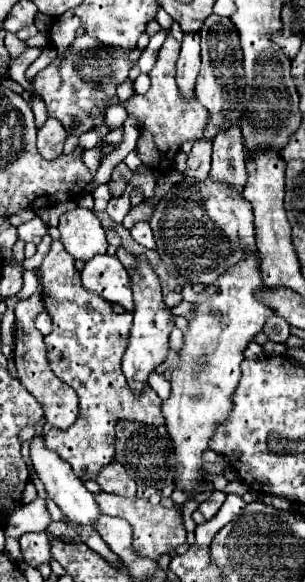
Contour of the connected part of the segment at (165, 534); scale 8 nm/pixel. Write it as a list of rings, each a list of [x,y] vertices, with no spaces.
[[[96,493],[94,495],[96,503],[100,511],[104,515],[112,517],[122,517],[130,523],[132,532],[132,543],[134,545],[142,545],[142,557],[144,559],[154,559],[158,563],[158,559],[168,553],[174,551],[180,543],[186,541],[186,529],[182,525],[182,515],[178,509],[166,509],[162,505],[152,505],[148,499],[126,499],[120,495],[110,495],[110,493]]]

